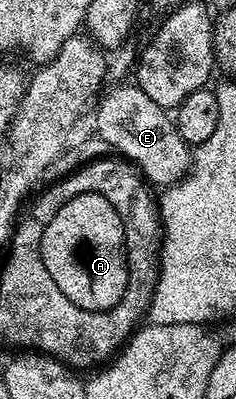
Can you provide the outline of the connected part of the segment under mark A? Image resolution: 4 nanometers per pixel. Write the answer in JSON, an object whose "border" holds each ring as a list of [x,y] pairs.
{"border":[[[94,192],[79,194],[62,206],[55,218],[44,221],[44,225],[41,257],[55,286],[83,310],[110,312],[129,285],[123,222],[115,214],[115,206]]]}

